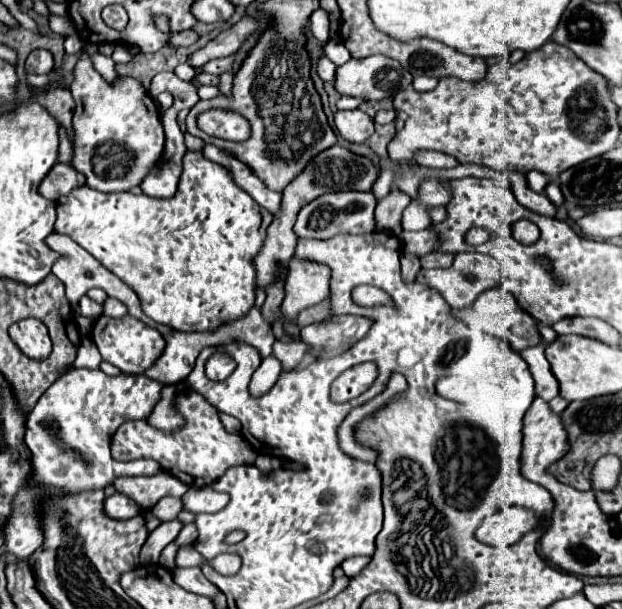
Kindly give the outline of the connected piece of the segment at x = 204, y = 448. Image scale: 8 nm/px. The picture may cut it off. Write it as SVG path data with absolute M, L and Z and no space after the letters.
M185 389L175 397L175 409L183 415L185 425L177 431L161 431L147 423L147 419L135 419L123 423L113 435L111 453L117 461L129 459L155 459L167 473L175 475L187 487L207 487L217 481L227 467L253 465L257 453L241 437L225 431L219 409L213 407L203 395L193 389Z

